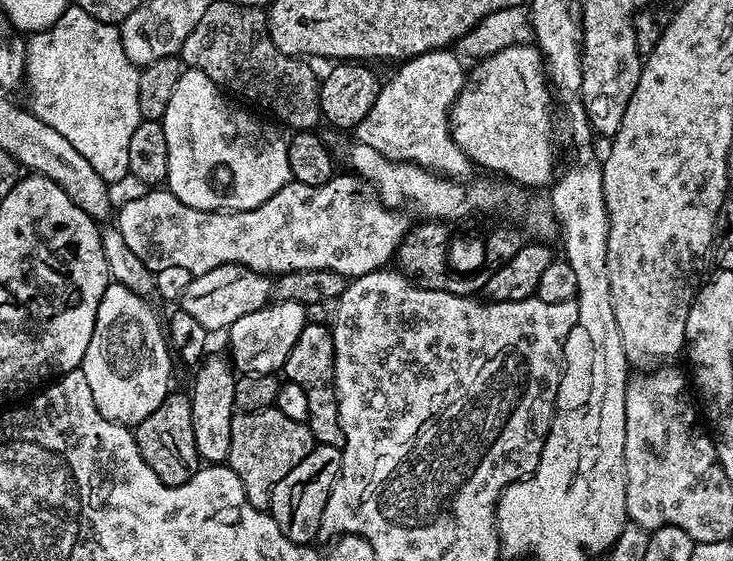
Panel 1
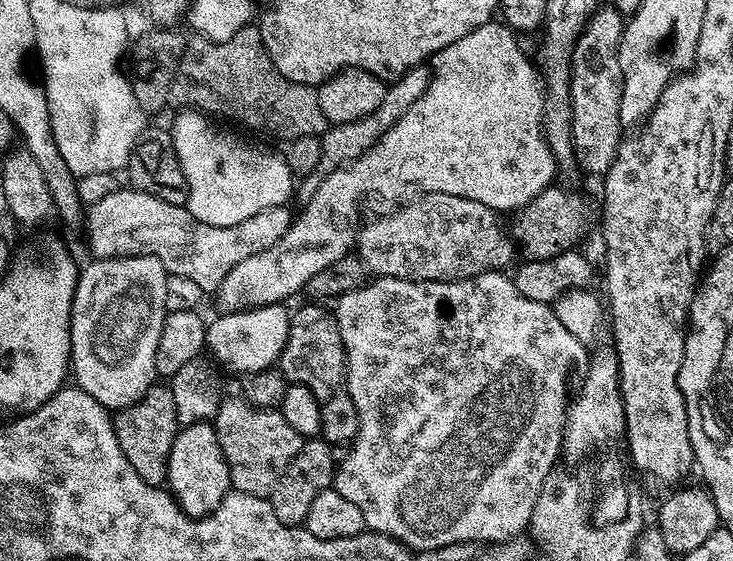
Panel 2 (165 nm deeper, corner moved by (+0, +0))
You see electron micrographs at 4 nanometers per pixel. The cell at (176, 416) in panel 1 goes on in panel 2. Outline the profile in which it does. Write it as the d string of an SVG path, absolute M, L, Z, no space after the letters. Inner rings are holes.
M171 387L149 388L137 404L119 409L115 413L114 423L118 446L122 446L122 454L126 454L126 462L134 466L138 478L142 478L147 484L163 485L168 479L170 448L174 446L174 438L182 427L178 422L178 410L174 406Z

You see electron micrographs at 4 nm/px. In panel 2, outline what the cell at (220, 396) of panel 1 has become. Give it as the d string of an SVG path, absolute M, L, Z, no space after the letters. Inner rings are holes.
M201 422L199 424L185 424L177 432L174 438L174 446L170 448L168 459L168 479L166 481L167 491L176 497L176 503L188 516L209 516L213 510L222 502L222 498L232 488L230 482L230 470L226 458L222 454L222 446L218 442L218 434L211 423Z

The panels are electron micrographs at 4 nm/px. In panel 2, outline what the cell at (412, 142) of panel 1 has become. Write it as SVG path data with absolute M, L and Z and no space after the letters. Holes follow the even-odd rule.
M489 22L436 53L436 68L432 81L426 86L426 94L422 94L366 154L342 168L335 168L321 179L318 190L314 190L304 209L293 219L288 233L274 242L270 250L246 258L246 262L240 262L226 274L214 293L219 311L242 312L267 304L283 305L295 292L303 293L314 274L326 270L326 266L338 262L338 258L349 255L357 247L358 229L362 224L360 200L368 195L412 198L425 192L458 194L482 202L482 206L493 208L497 214L512 214L538 198L542 190L553 187L555 180L552 179L558 176L558 169L544 137L546 89L537 65L528 61L516 39L517 33L507 24Z

